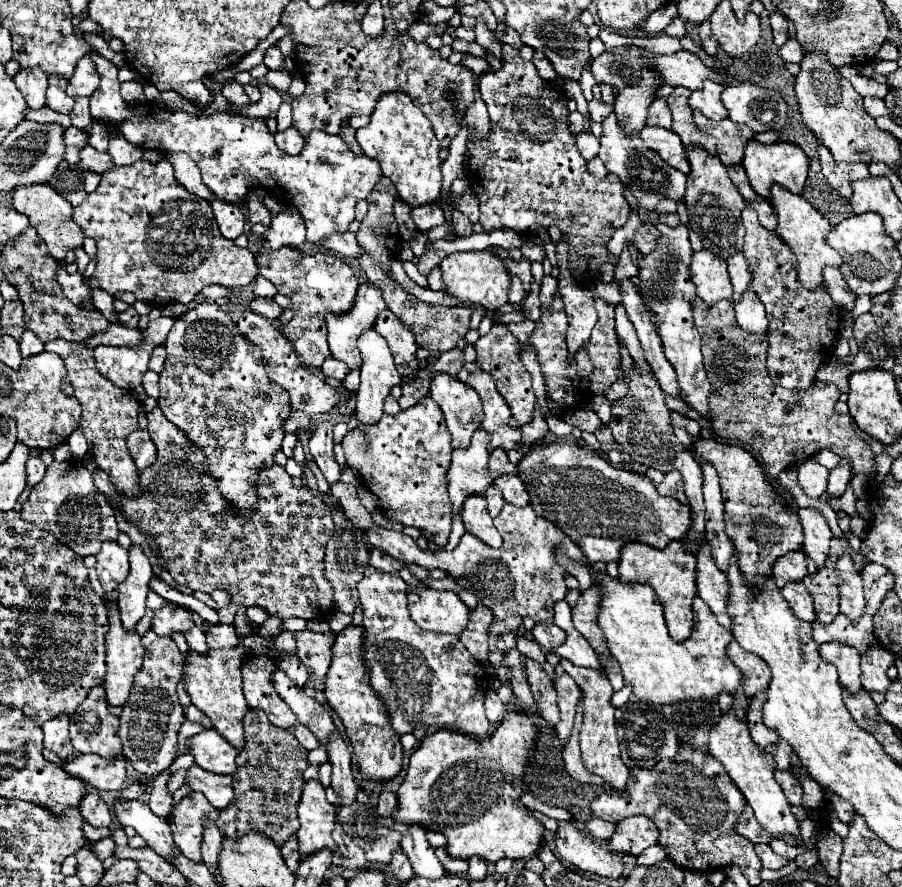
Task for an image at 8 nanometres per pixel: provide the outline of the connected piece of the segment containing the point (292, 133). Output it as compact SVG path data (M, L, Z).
M287 127L285 131L277 131L275 133L275 143L287 155L299 155L303 151L305 139L301 137L301 133L295 127Z

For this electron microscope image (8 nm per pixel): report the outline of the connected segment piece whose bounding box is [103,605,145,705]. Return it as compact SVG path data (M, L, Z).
M115 605L109 607L109 633L105 637L107 645L107 675L105 675L105 691L109 705L125 705L133 677L139 671L145 649L141 645L141 637L137 631L125 631Z

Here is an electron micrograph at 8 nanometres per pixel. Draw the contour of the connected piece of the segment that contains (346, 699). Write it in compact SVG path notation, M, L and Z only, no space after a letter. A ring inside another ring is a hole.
M345 627L333 645L333 659L325 679L325 697L345 725L349 743L357 755L361 775L371 781L389 781L403 769L403 747L399 735L391 729L389 713L369 683L369 671L363 657L363 627Z

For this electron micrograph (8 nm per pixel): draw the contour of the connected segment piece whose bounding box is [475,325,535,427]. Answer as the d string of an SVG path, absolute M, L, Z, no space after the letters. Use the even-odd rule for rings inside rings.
M493 325L487 335L479 337L479 341L475 343L475 351L477 351L475 363L479 365L481 371L487 371L493 377L497 391L511 409L511 427L523 427L525 423L529 423L535 411L535 395L531 389L531 375L527 373L525 365L519 359L517 353L519 341L515 339L515 335L507 329L507 325Z

